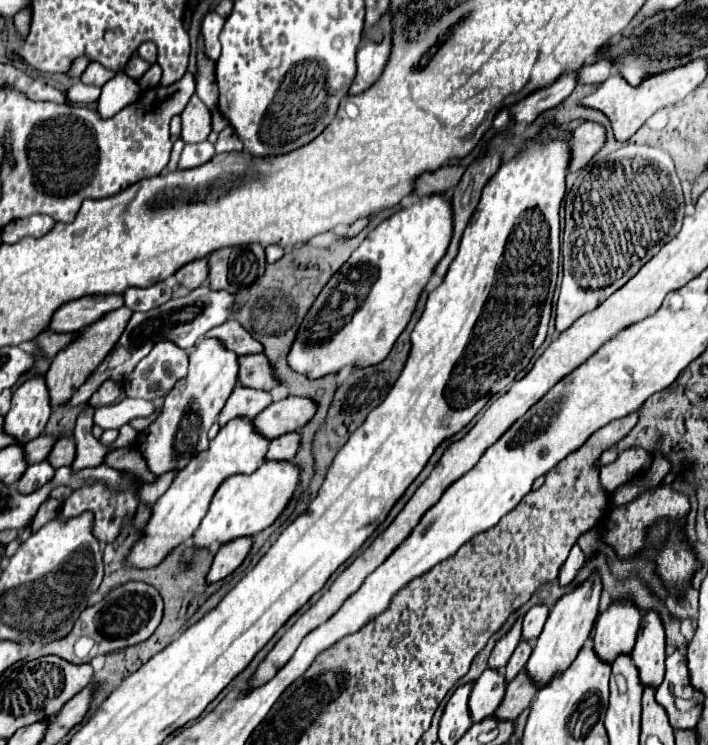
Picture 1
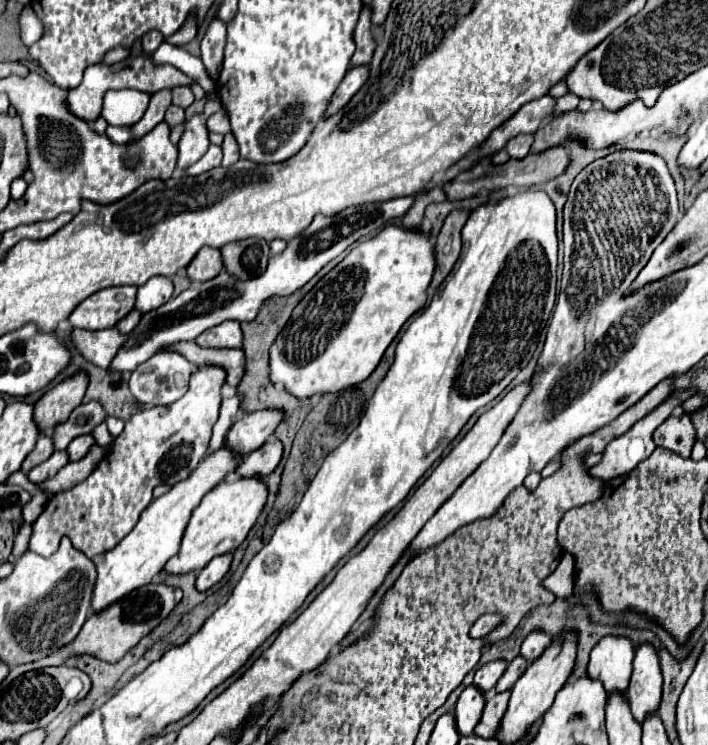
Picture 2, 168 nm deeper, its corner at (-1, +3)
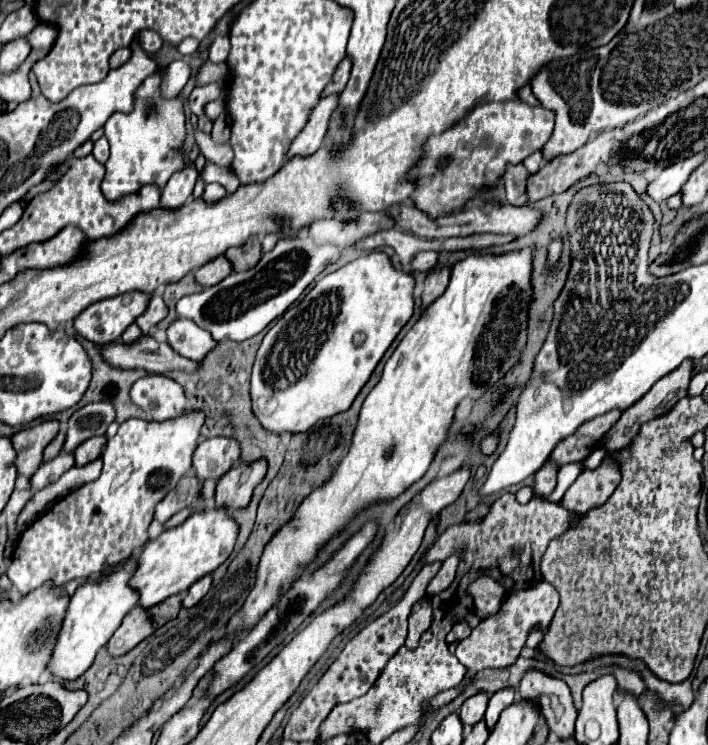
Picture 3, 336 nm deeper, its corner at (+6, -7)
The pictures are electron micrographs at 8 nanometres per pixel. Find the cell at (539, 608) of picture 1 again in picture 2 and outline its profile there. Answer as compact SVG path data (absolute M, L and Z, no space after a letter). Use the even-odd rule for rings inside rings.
M538 630L534 634L530 634L524 644L522 644L522 658L526 658L526 662L534 662L546 648L550 646L550 636L548 634L538 634Z

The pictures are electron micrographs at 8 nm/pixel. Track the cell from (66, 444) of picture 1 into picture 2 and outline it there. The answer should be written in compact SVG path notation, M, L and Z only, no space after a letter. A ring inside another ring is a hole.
M84 434L84 436L74 438L74 442L70 442L70 446L68 446L70 460L80 460L80 458L84 458L94 444L96 444L96 442L94 442L94 436L92 436L92 434Z

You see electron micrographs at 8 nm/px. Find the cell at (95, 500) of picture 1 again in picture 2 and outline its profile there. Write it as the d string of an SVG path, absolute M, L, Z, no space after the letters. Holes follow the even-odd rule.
M198 370L192 374L190 388L180 400L170 406L144 408L132 414L94 472L74 488L58 492L46 502L44 512L32 524L28 550L48 558L58 550L64 536L88 558L114 548L152 502L152 490L158 484L178 484L182 478L188 478L204 458L212 424L218 418L224 380L226 374L222 374L222 370Z

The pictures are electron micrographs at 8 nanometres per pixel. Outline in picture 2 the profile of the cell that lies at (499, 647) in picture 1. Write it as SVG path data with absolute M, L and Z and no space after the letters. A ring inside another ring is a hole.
M494 660L494 662L490 662L490 664L480 666L480 668L476 670L476 676L474 676L474 686L476 686L482 694L490 692L490 690L496 686L496 682L498 682L498 678L500 678L500 674L502 674L504 670L506 670L506 660Z

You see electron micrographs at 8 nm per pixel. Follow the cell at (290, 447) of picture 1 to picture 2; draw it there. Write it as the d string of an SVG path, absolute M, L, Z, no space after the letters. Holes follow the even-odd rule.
M266 440L264 446L260 446L258 450L250 452L248 456L242 458L242 462L236 468L236 476L266 478L268 474L274 472L280 458L282 458L282 444L278 440Z

